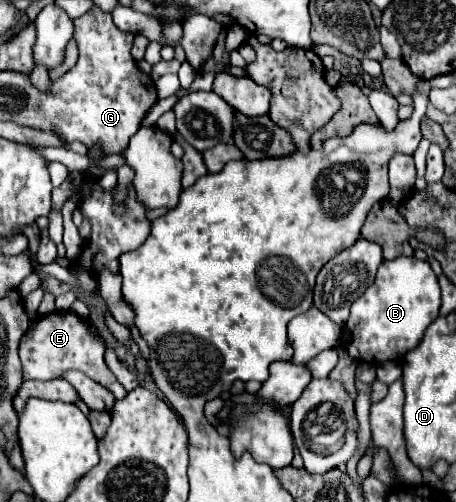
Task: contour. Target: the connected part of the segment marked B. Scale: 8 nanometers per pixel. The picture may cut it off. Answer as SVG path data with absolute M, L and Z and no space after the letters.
M406 256L386 260L374 284L352 304L350 318L342 328L342 346L358 362L378 364L402 358L406 350L416 348L428 324L436 320L438 310L440 286L428 262Z

